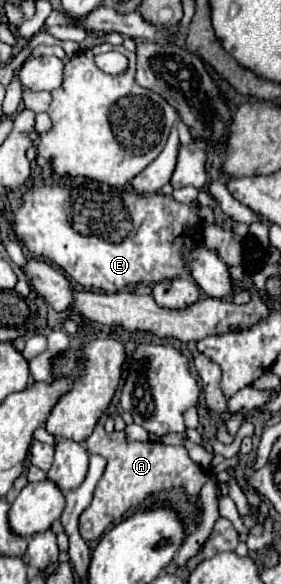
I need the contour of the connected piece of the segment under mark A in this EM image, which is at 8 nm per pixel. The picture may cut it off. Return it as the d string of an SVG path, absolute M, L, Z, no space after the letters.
M99 422L95 432L87 438L87 450L91 454L101 454L107 458L107 468L97 482L97 488L93 492L93 500L89 508L83 510L79 518L79 532L85 542L99 540L103 532L113 524L121 522L123 516L139 506L145 498L155 498L161 492L169 492L173 488L181 488L189 502L197 504L201 488L207 480L211 480L211 474L203 470L201 466L195 466L195 462L189 458L185 446L167 446L161 442L127 442L123 432L113 432L111 436L105 434L103 424Z

